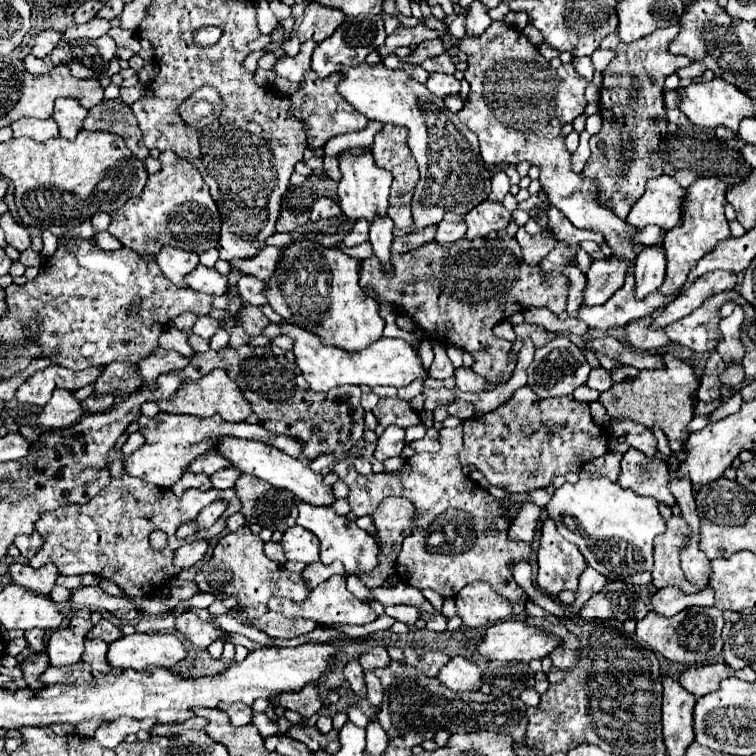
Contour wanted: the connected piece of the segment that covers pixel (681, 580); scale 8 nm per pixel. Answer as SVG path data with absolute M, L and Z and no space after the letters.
M670 517L666 523L666 531L656 537L654 543L654 567L652 567L652 585L660 587L680 587L684 593L696 593L698 589L686 581L678 551L684 543L684 537L690 533L690 527L680 517Z

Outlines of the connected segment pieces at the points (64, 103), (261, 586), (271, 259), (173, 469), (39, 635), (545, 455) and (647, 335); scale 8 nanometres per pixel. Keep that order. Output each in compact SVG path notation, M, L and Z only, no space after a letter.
M60 97L56 99L52 119L60 127L60 137L72 141L76 139L76 133L82 129L82 119L86 117L86 109L72 97Z
M246 525L240 527L236 533L226 533L224 537L220 537L220 541L214 547L208 567L210 567L210 571L200 571L194 577L194 583L202 591L238 595L240 607L246 607L248 621L260 619L268 611L266 603L272 595L280 595L280 597L286 597L286 599L292 599L298 603L310 595L304 579L298 573L290 573L280 563L276 563L264 555L264 541L258 535L254 535Z
M264 247L252 259L232 259L232 267L240 267L240 271L256 275L258 279L266 281L268 275L274 273L280 253L282 253L282 247Z
M158 413L156 417L144 417L140 415L138 419L138 431L144 435L144 445L140 449L136 449L132 455L124 455L122 457L122 467L124 473L138 477L142 481L154 483L158 487L172 487L184 473L184 467L188 463L192 463L198 455L212 451L212 441L216 437L222 435L232 435L232 437L240 437L240 439L252 439L252 441L260 441L266 445L272 445L280 451L284 451L290 457L296 459L304 459L302 455L302 445L292 439L292 437L284 437L284 435L274 435L270 431L266 431L262 425L250 425L250 423L228 423L224 421L220 415L212 415L212 417L192 417L192 415L168 415L168 413Z
M42 629L26 631L24 637L26 637L28 645L32 647L32 651L36 651L36 653L44 653L44 651L46 651L46 645L44 645L44 631L42 631Z
M518 389L504 405L488 413L476 413L472 419L462 423L464 427L464 447L458 455L462 465L474 465L494 487L510 489L512 493L526 493L534 489L548 487L556 475L564 475L568 471L580 473L582 463L592 461L608 453L608 439L602 429L594 425L590 417L590 407L580 403L572 395L564 397L538 397L532 389Z
M644 317L644 319L636 319L636 323L626 323L624 325L624 333L626 333L626 343L630 347L642 349L642 351L650 351L650 349L658 349L658 347L666 347L670 341L666 337L666 333L660 331L652 331L650 325L652 317Z

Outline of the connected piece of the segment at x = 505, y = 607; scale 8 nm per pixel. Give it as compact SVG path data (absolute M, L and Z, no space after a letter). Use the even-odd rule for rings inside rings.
M476 581L462 587L456 595L456 611L466 627L488 627L494 621L508 619L512 615L510 603L494 593L488 583Z

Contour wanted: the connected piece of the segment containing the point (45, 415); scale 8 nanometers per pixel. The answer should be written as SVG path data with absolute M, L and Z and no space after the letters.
M58 389L52 399L36 413L36 425L46 429L64 429L74 425L84 415L80 401L74 399L72 391Z

